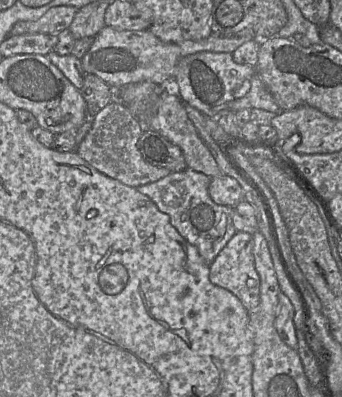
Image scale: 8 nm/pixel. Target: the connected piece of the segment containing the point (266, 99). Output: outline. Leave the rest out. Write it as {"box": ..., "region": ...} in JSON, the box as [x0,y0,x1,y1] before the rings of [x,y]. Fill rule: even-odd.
{"box":[172,52,282,117],"region":[[[198,52],[182,57],[174,69],[172,86],[184,103],[209,117],[214,117],[223,110],[238,111],[251,108],[282,112],[260,79],[256,68],[234,62],[230,53]]]}

